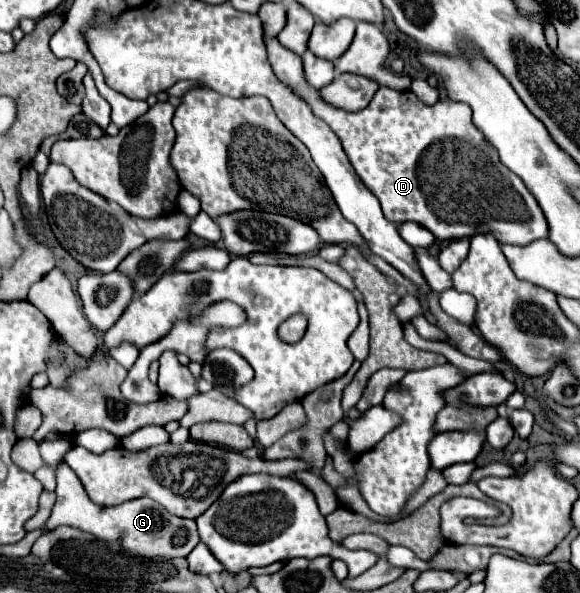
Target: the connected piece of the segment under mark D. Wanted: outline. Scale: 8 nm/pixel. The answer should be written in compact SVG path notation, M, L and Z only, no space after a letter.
M267 39L267 55L269 63L279 77L279 81L293 87L303 99L309 101L313 113L323 119L331 131L339 137L343 151L347 153L355 173L365 183L365 187L379 199L383 215L391 223L415 221L427 231L431 231L437 243L473 237L477 233L491 233L499 243L515 243L527 245L537 239L545 239L549 233L549 225L541 207L537 205L533 193L523 185L523 181L511 173L497 155L497 149L483 137L483 133L471 121L471 109L457 101L437 101L433 107L423 105L411 91L393 91L381 87L379 93L371 99L369 107L347 113L343 109L335 109L323 101L319 101L317 89L311 89L307 81L303 81L301 73L301 57L279 45L277 39Z

